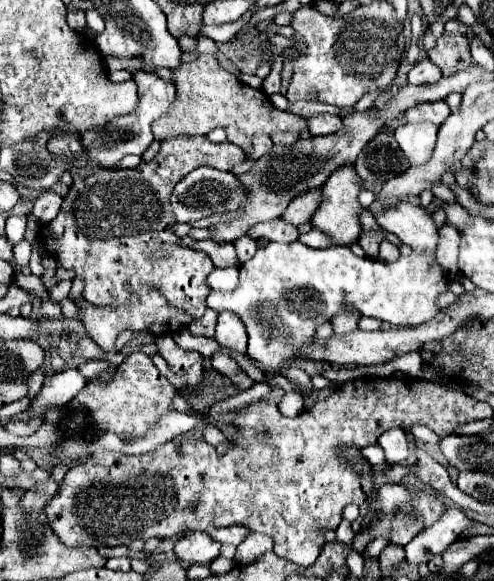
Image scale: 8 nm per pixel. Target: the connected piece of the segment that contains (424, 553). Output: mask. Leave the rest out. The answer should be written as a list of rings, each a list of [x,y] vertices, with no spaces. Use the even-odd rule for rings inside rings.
[[[447,509],[441,519],[431,527],[425,527],[409,545],[405,545],[405,559],[409,563],[427,563],[435,555],[441,555],[447,545],[457,541],[459,533],[469,527],[469,517],[461,509]]]

